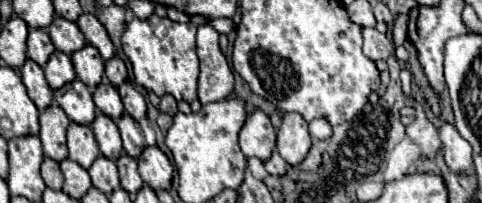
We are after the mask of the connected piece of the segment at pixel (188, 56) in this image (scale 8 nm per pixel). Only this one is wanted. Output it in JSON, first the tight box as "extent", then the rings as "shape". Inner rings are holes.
{"extent":[122,16,200,104],"shape":[[[150,16],[146,20],[132,18],[122,34],[122,48],[132,62],[134,68],[134,80],[136,84],[144,86],[146,90],[164,96],[172,94],[176,100],[186,100],[188,104],[198,98],[198,74],[200,74],[200,64],[196,56],[196,26],[192,22],[180,24],[172,22],[170,18],[158,18]],[[162,22],[166,32],[164,36],[154,34],[154,26]]]}

